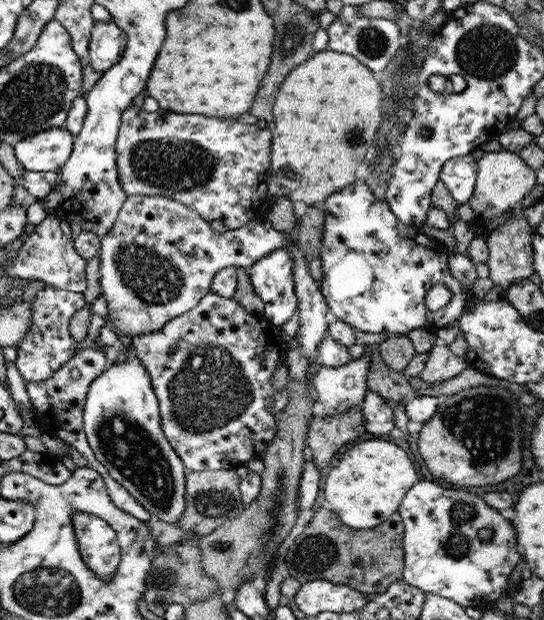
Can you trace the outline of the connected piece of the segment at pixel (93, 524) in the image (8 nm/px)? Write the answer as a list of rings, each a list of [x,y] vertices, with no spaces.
[[[75,512],[71,516],[73,522],[77,544],[81,552],[83,561],[88,568],[95,572],[101,582],[111,582],[114,573],[120,564],[120,548],[118,547],[119,539],[117,533],[105,523],[105,520],[93,516],[93,514],[85,514],[85,512]]]

